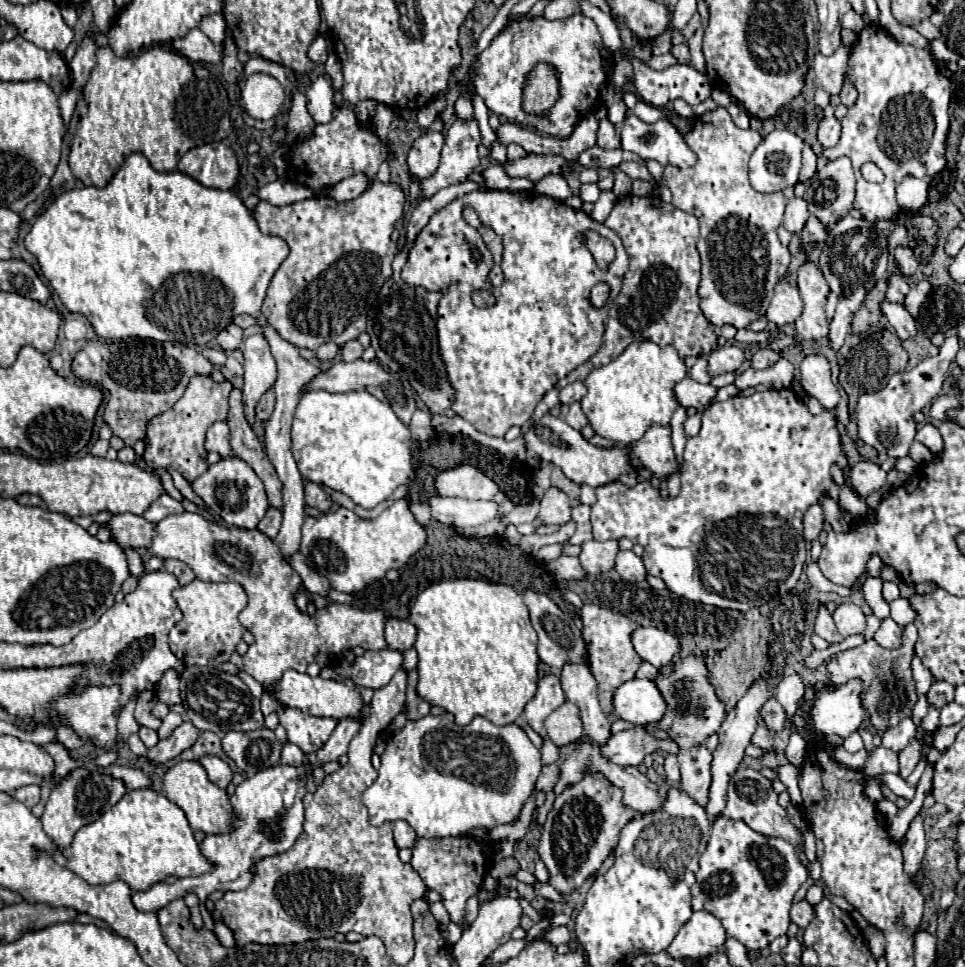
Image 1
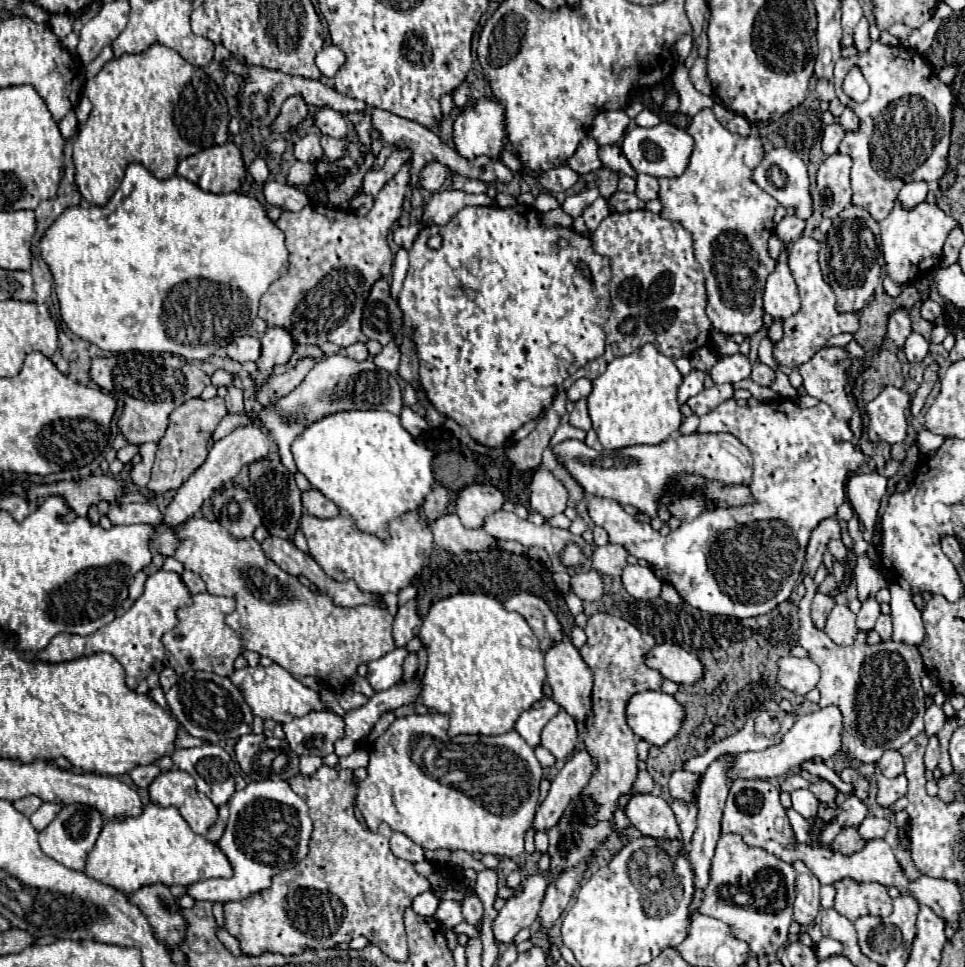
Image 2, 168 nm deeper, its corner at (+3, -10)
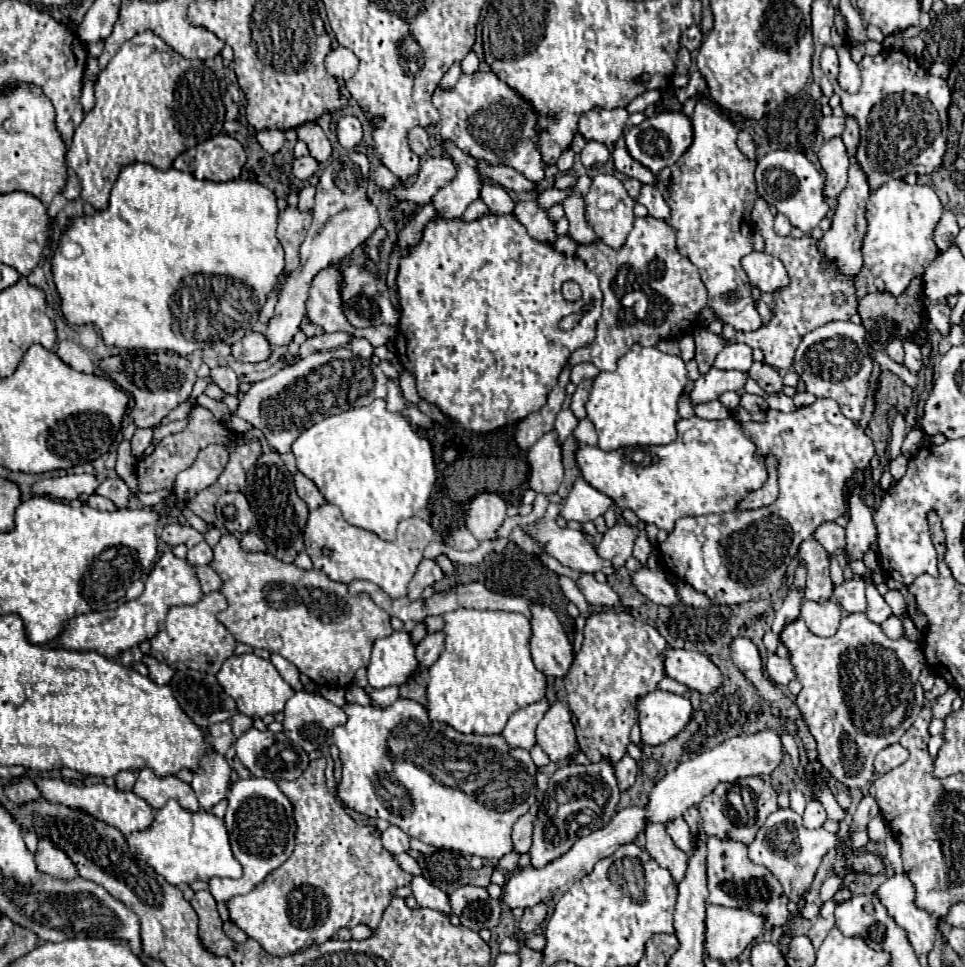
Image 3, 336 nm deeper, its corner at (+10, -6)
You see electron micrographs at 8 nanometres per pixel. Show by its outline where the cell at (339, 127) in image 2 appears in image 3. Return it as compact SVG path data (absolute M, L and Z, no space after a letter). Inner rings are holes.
M342 116L336 124L336 134L338 134L338 142L344 148L354 148L362 140L360 120L356 116Z

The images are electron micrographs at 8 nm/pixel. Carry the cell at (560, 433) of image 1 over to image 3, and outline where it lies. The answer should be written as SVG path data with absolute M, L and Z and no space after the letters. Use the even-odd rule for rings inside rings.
M686 418L676 424L678 436L666 446L626 446L604 452L598 446L580 444L576 464L582 478L598 492L612 498L620 510L630 508L642 522L670 532L682 516L736 510L738 500L758 490L768 474L758 460L754 444L742 434L734 418L702 420Z

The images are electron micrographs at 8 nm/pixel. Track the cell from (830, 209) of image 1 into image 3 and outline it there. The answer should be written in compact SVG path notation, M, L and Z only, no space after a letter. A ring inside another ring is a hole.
M840 138L824 142L824 146L818 152L818 160L824 172L824 198L836 198L844 186L846 186L846 174L850 166L850 158L846 152L846 146Z

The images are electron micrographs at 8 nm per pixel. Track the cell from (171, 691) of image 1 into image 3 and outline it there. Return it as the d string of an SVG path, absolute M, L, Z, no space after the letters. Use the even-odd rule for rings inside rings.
M144 656L142 662L146 662L148 672L150 672L150 680L152 680L152 682L156 682L158 686L164 686L164 684L170 682L170 678L172 678L172 674L174 674L170 666L158 662L158 660L152 658L152 656Z

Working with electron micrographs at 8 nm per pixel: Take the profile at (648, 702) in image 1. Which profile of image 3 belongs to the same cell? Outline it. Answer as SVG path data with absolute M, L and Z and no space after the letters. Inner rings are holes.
M654 690L638 698L636 710L642 742L656 746L664 744L686 726L692 714L692 704L684 696Z

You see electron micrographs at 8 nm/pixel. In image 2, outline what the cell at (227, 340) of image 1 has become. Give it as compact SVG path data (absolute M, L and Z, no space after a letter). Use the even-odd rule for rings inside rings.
M241 336L235 338L229 346L227 346L227 354L229 358L237 360L237 362L255 362L261 356L261 340L253 338L253 336Z

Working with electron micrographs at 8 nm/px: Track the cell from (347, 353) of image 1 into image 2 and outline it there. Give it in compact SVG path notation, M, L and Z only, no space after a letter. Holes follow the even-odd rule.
M357 342L353 346L349 346L347 350L347 356L353 358L353 360L367 360L369 358L369 352L367 352L367 346L363 342Z

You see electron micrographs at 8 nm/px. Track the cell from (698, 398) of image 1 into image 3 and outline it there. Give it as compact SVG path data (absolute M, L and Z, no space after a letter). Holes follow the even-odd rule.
M710 368L710 372L702 374L692 392L688 394L690 396L690 402L692 404L702 404L702 402L710 402L710 400L716 400L720 398L724 392L728 390L738 390L744 386L746 382L746 374L742 372L734 372L734 370L716 370L716 368Z

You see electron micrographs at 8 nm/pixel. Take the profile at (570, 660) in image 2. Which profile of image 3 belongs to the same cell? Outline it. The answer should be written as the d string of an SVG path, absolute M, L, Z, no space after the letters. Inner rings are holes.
M532 604L532 658L540 672L548 678L566 678L574 662L574 648L548 606Z

